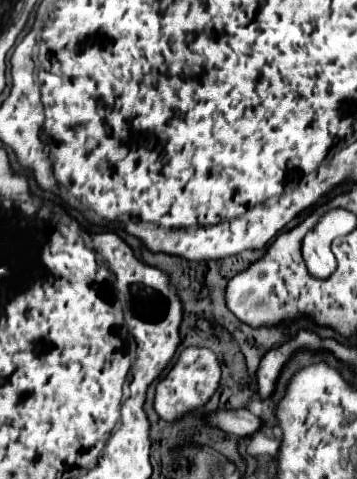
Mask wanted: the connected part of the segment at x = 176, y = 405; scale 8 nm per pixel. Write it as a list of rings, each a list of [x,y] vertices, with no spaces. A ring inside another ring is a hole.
[[[189,347],[181,353],[179,361],[169,371],[169,375],[157,385],[155,411],[165,421],[181,421],[185,415],[203,407],[217,393],[219,381],[221,381],[221,367],[215,353],[209,349]]]

